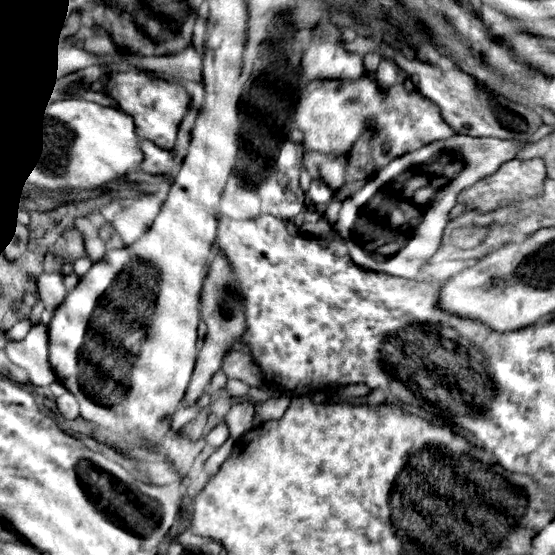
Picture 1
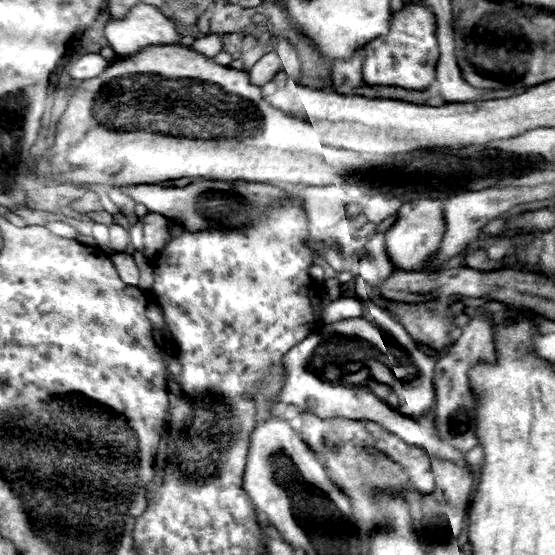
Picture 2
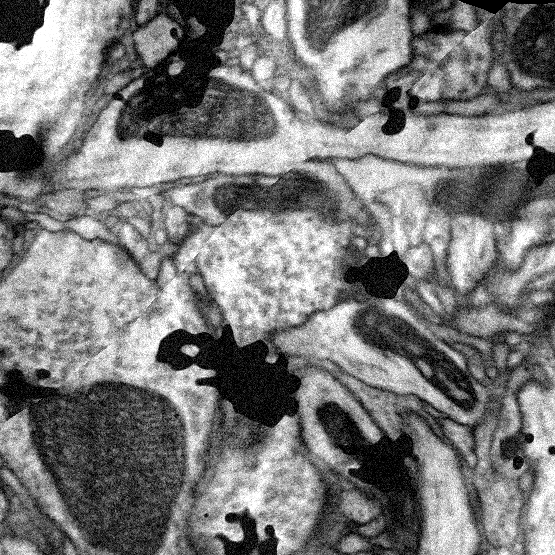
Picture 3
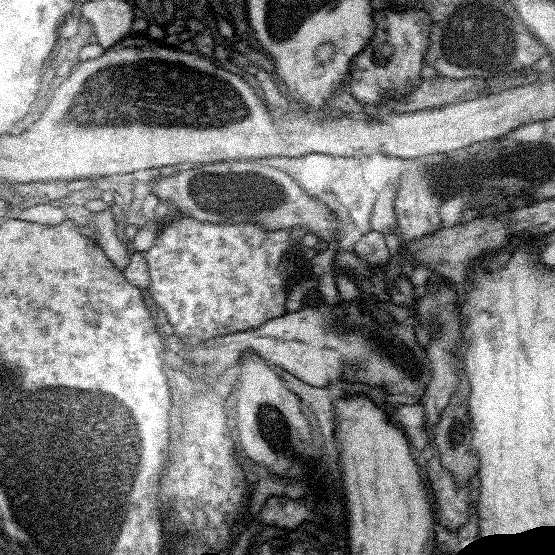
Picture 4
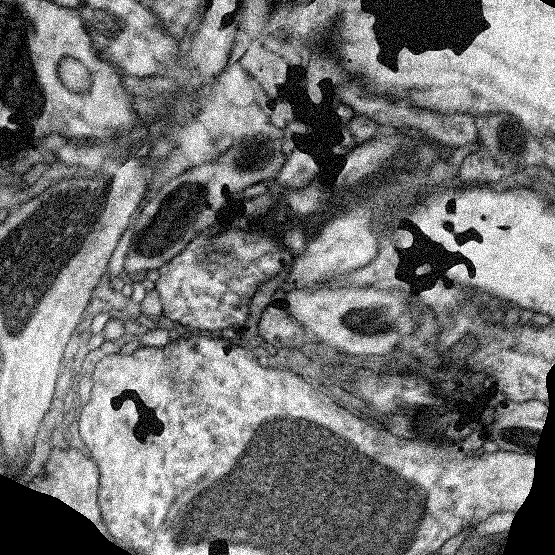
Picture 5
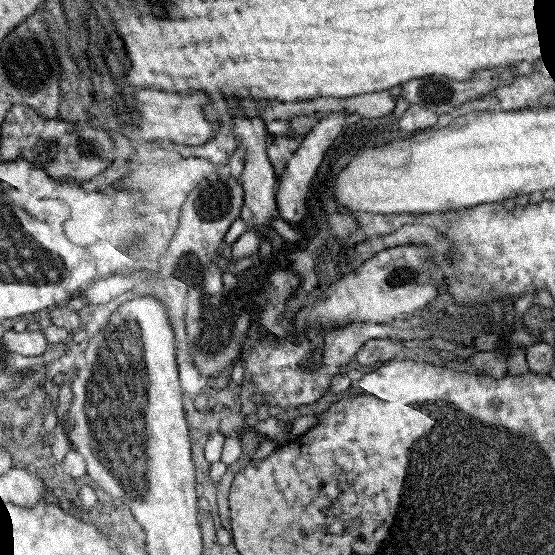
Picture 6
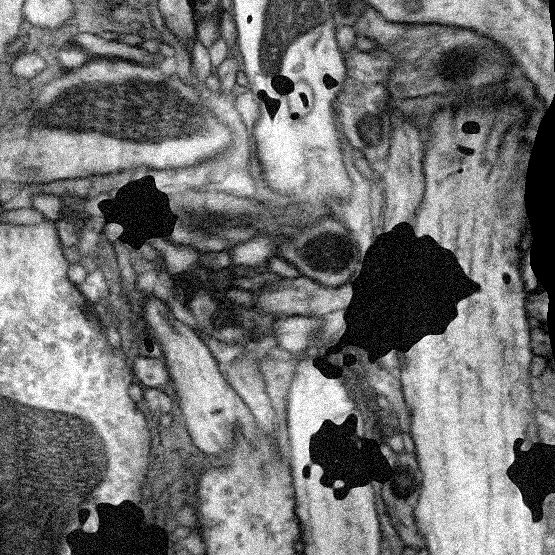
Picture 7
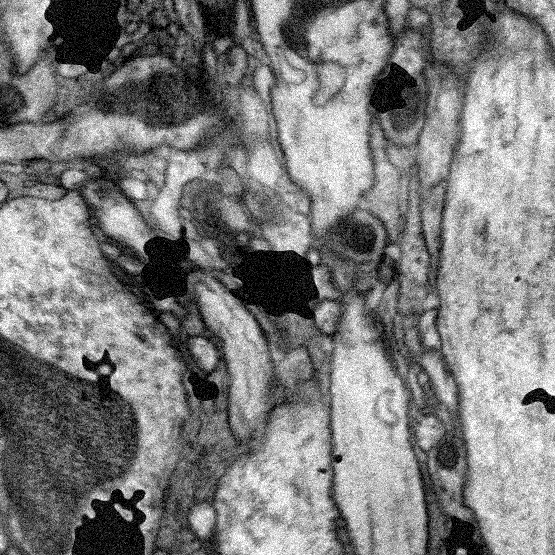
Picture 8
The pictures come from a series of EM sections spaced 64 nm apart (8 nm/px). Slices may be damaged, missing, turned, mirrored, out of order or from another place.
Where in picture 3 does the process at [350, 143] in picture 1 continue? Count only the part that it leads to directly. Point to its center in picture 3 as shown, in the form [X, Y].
[472, 248]

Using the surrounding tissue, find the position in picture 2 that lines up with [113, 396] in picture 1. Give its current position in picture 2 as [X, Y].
[110, 114]

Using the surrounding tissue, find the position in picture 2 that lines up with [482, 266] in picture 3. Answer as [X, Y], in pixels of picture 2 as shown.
[431, 237]

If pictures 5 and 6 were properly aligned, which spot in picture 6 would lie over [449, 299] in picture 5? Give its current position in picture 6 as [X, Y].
[462, 221]

